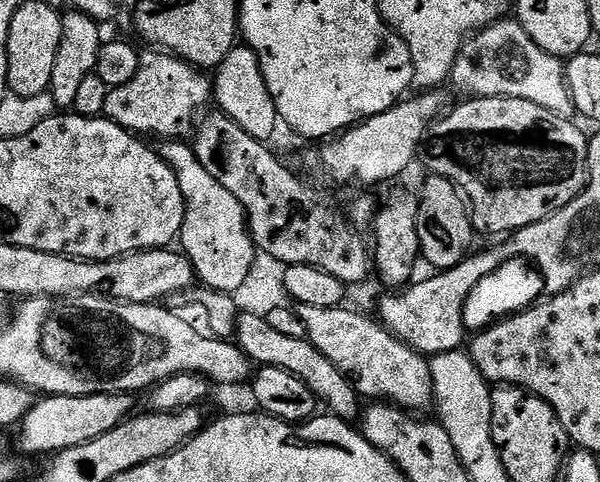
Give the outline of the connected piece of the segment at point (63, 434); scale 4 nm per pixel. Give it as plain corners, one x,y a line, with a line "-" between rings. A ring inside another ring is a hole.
97,393
79,397
43,396
35,400
34,406
26,412
26,418
17,430
17,448
22,448
26,453
53,455
68,447
80,447
80,443
92,443
92,439
104,435
104,431
112,431
112,427
135,412
134,400
129,393

